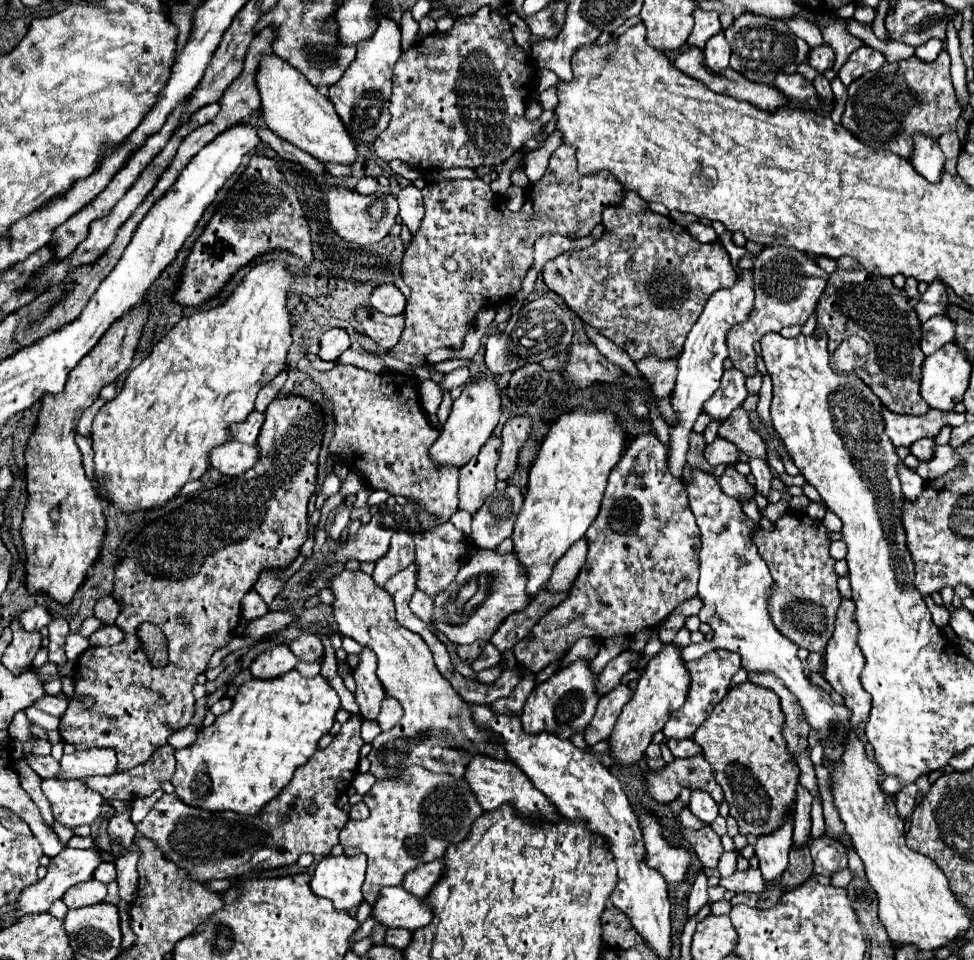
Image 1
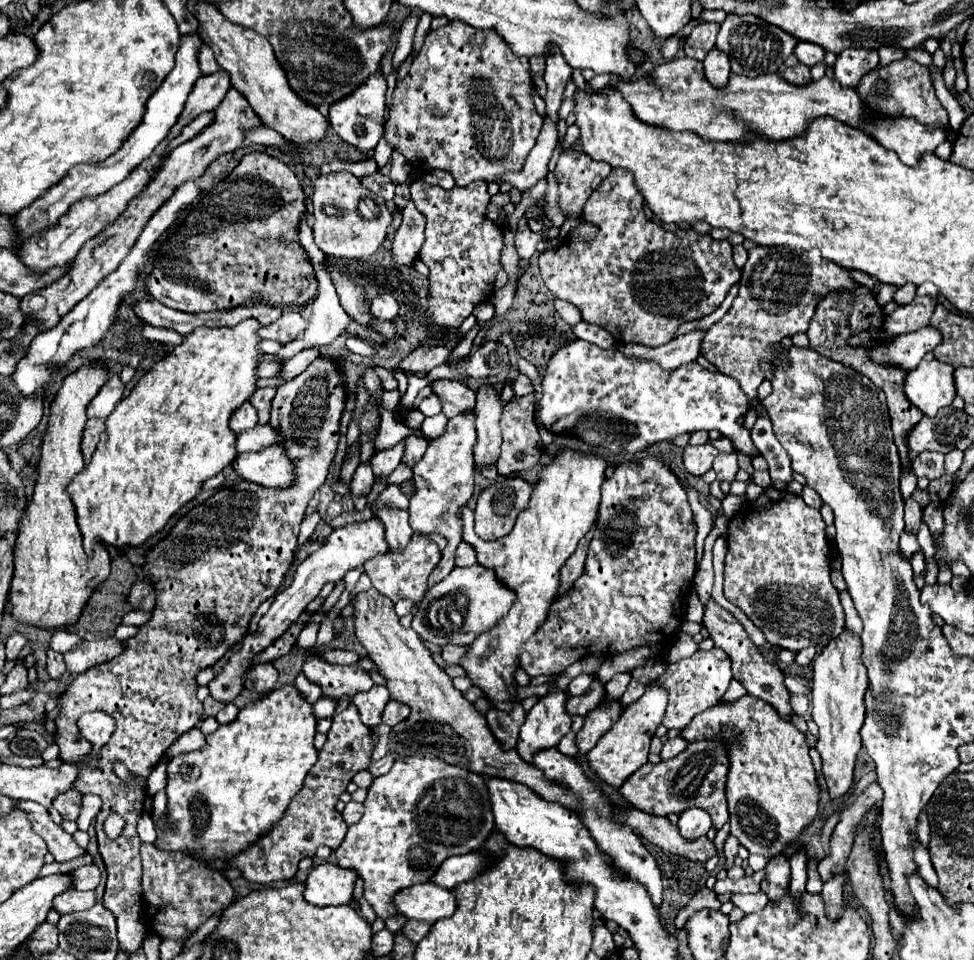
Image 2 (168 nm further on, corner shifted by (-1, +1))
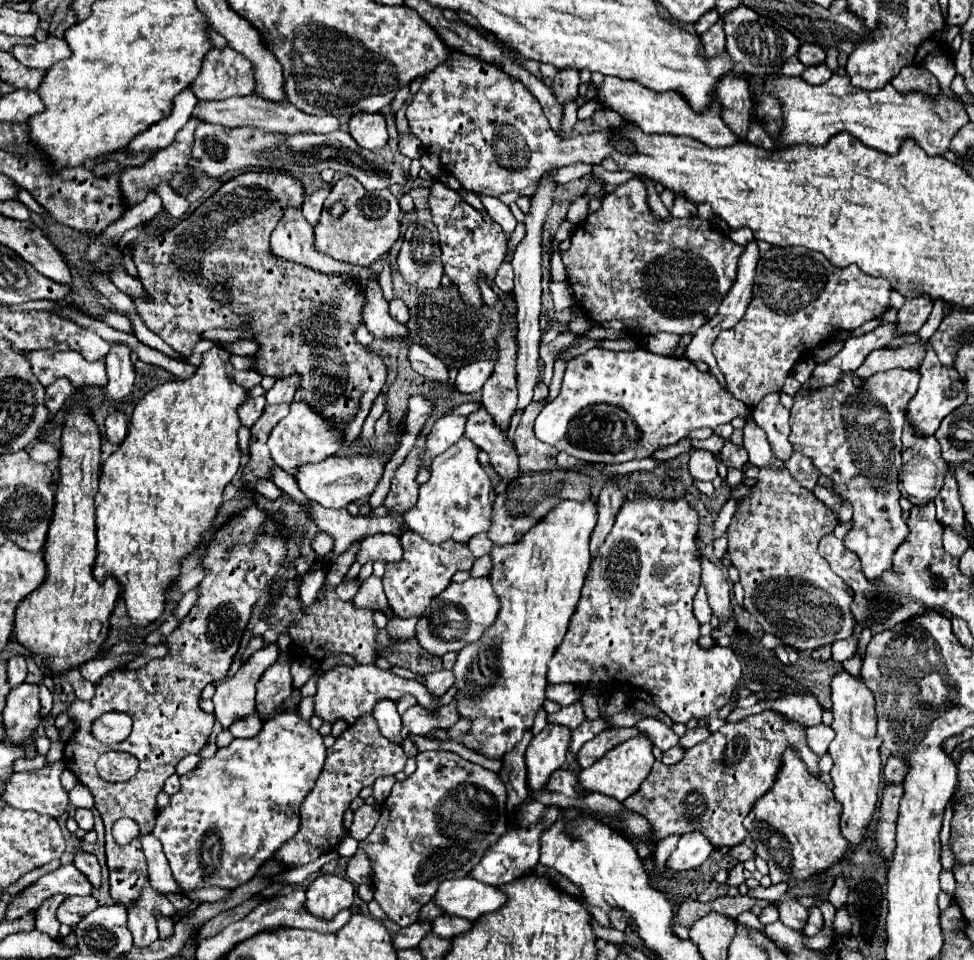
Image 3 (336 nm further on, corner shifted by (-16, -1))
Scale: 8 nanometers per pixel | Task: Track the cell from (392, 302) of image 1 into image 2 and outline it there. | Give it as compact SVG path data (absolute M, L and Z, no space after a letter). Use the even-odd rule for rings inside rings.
M379 294L371 300L371 314L379 320L393 320L399 312L399 304L391 294Z

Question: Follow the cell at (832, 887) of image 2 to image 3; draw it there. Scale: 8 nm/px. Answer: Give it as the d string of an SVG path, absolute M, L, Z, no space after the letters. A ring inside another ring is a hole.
M842 908L842 910L836 912L836 918L834 918L834 930L840 932L840 934L848 934L848 930L850 930L850 914L848 914L846 908Z

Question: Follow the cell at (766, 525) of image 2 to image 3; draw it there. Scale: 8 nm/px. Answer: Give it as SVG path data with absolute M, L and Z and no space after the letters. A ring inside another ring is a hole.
M778 392L764 396L752 408L752 420L766 432L774 458L782 460L784 466L780 470L772 466L760 468L756 476L756 484L750 490L752 494L742 498L728 526L728 554L732 564L740 572L740 584L744 588L744 608L758 620L764 632L778 636L782 644L788 648L794 648L798 652L810 652L824 644L832 644L836 640L852 636L852 612L850 612L852 590L848 590L848 584L842 578L838 578L830 570L828 562L818 554L818 540L836 528L838 516L834 510L826 508L812 494L812 490L806 490L790 476L786 468L786 460L792 456L794 448L788 442L788 434L790 434L788 418L790 412L780 404Z

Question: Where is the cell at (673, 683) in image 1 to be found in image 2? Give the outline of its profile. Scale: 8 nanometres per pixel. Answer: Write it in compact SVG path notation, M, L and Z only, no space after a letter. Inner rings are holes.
M657 680L649 682L645 686L645 694L639 700L635 700L633 704L629 704L623 710L621 718L611 726L611 730L601 736L597 746L587 754L591 768L597 772L597 776L601 780L619 788L627 780L629 774L633 774L635 770L639 770L647 762L649 744L651 744L651 738L655 736L657 726L663 722L667 700L669 700L667 688Z

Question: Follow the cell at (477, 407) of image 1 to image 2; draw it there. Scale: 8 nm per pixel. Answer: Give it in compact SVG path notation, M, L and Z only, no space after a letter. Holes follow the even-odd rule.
M465 410L465 412L461 412L461 416L449 418L445 434L441 434L435 440L431 440L425 456L415 464L415 468L413 468L413 480L415 480L417 492L413 494L411 504L409 504L409 524L411 524L411 528L415 532L419 532L419 534L431 534L431 532L435 532L435 534L441 534L447 542L455 540L455 538L457 538L457 544L461 542L461 520L457 516L459 516L459 508L463 504L467 504L467 500L473 494L473 474L475 474L473 446L477 442L475 420L477 420L475 410Z

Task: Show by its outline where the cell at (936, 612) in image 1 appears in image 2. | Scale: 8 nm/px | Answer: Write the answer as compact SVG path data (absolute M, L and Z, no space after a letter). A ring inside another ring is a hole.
M922 551L915 553L910 559L913 571L914 580L917 588L921 590L924 585L924 571L926 570L925 557Z

